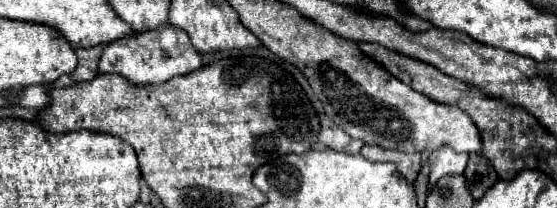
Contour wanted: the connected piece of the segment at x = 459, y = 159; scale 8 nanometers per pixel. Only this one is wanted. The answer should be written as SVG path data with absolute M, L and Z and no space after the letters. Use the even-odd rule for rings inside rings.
M438 149L438 153L432 153L430 163L430 189L434 187L434 181L438 181L444 175L460 175L466 167L468 155L466 153L454 153L452 149Z

